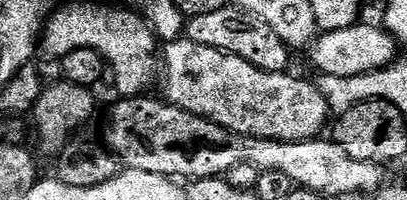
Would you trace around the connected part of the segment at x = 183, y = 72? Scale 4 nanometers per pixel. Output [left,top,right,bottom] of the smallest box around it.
[162,36,332,142]

